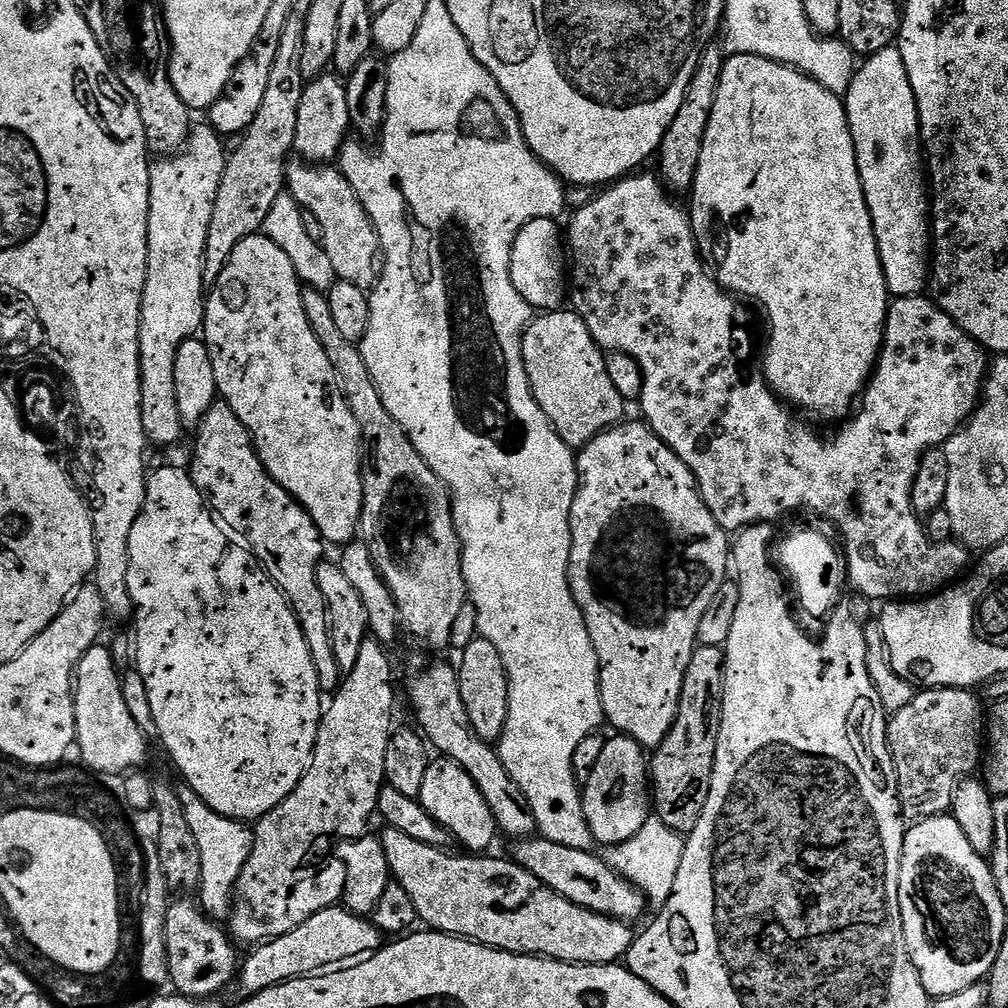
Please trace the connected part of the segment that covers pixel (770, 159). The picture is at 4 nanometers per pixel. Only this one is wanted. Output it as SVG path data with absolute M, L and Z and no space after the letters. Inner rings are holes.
M729 55L725 59L718 94L714 98L714 110L706 126L706 134L702 142L702 158L698 158L696 180L690 189L691 196L692 235L695 236L697 249L701 253L713 252L710 268L717 282L737 297L749 296L750 299L757 300L768 311L772 333L768 336L768 348L766 344L762 359L764 377L768 380L769 388L793 409L805 408L806 411L813 412L824 420L843 421L853 411L858 397L868 387L868 381L876 370L876 360L884 344L884 323L888 320L890 303L886 274L882 270L878 242L858 170L856 147L848 125L848 109L845 101L830 90L826 90L826 86L811 80L796 68L789 68L787 64L779 64L761 56Z

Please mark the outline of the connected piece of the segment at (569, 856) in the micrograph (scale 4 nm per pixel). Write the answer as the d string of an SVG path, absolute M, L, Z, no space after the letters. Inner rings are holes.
M539 834L531 838L517 839L513 844L516 845L513 846L510 856L514 863L534 874L534 878L554 890L554 894L562 894L562 898L574 902L574 906L582 906L591 912L629 922L636 922L644 908L646 909L644 893L618 875L603 855L595 856L595 851L574 850L574 846L558 846L558 842L545 840Z

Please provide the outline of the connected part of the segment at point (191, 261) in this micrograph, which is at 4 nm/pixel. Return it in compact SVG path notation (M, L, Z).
M196 122L192 125L192 131L188 133L188 140L179 152L157 159L150 167L150 218L148 219L148 269L146 270L146 286L142 298L142 310L140 311L140 389L142 390L142 426L149 445L157 444L160 448L168 448L183 438L186 425L182 422L182 414L178 411L178 390L174 386L174 358L178 358L178 346L182 346L188 340L199 337L204 326L204 310L206 307L206 285L204 282L204 255L206 254L206 234L210 230L210 217L214 214L214 202L218 198L218 186L222 186L222 174L228 165L225 141L219 132L212 129L207 122Z

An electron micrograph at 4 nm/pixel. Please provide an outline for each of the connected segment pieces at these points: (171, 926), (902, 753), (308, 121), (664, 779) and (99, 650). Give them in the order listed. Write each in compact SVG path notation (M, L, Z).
M173 899L168 905L168 913L166 914L166 954L168 955L168 979L171 987L181 996L191 996L193 1000L206 1000L209 998L219 997L220 991L227 986L228 983L235 981L238 976L238 956L236 960L236 952L233 941L230 939L229 933L224 932L219 923L215 920L208 919L204 914L204 909L199 903L188 900Z
M926 688L917 691L913 695L910 702L906 702L906 706L902 706L902 710L891 713L888 721L888 749L892 755L892 761L894 762L894 770L896 771L896 781L898 782L898 794L900 795L900 811L908 822L915 822L917 820L925 820L931 816L945 815L951 809L952 795L954 790L966 779L969 779L973 775L972 772L981 767L982 753L986 748L986 708L980 705L980 700L976 697L975 691L967 688Z
M325 74L304 85L302 103L298 105L298 131L294 133L294 152L307 163L324 166L335 161L340 155L340 149L349 139L352 123L344 86L345 81L336 74Z
M714 646L697 647L695 654L690 658L690 666L686 666L686 678L682 682L682 694L674 726L670 726L666 738L650 756L650 796L654 801L654 814L675 832L692 832L694 826L698 826L698 818L702 818L702 810L710 794L716 743L720 733L720 707L723 701L724 650Z
M97 642L78 662L74 681L74 714L76 715L76 743L80 756L88 768L96 772L140 770L148 760L149 737L134 722L122 698L121 669L107 643Z

